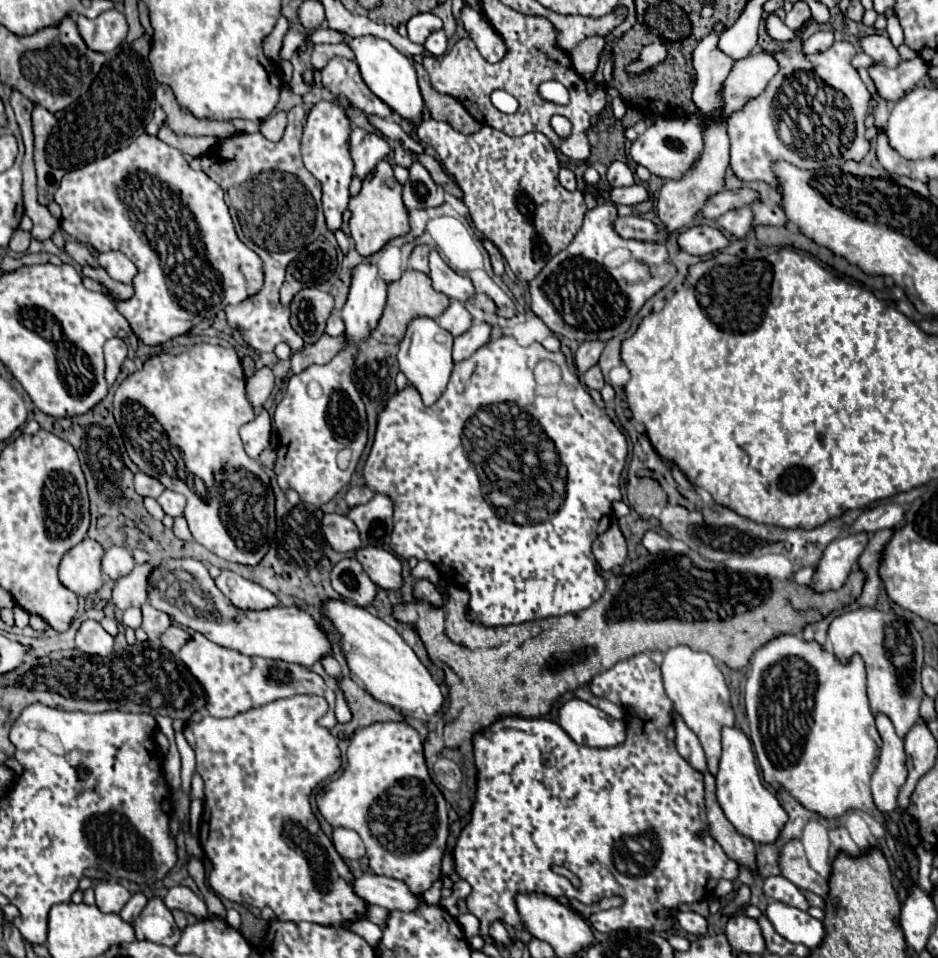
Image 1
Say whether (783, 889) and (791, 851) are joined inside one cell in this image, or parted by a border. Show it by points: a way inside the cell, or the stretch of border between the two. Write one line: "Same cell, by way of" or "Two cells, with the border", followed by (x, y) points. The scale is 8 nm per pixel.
Two cells, with the border (781, 875), (784, 876), (784, 878), (790, 880), (792, 884), (795, 884), (801, 891), (803, 891)

